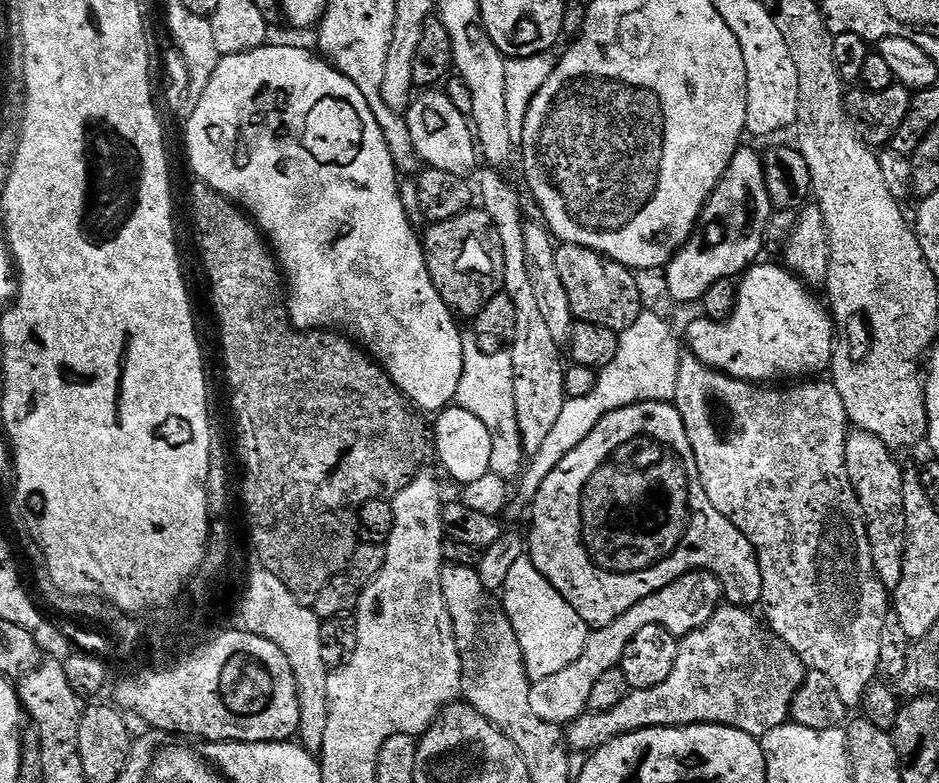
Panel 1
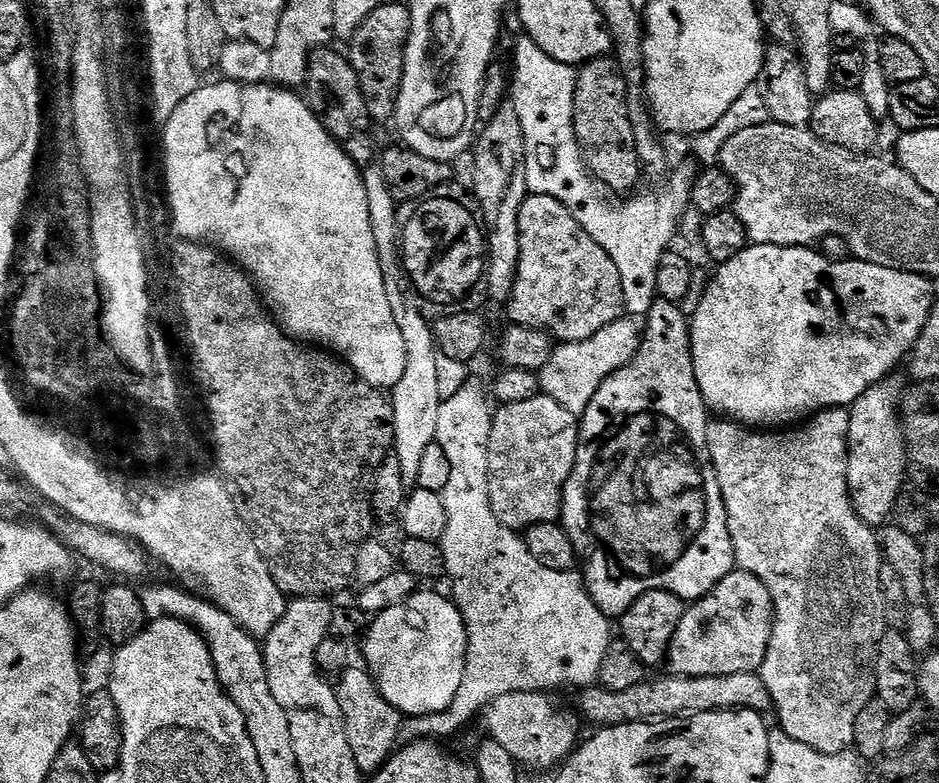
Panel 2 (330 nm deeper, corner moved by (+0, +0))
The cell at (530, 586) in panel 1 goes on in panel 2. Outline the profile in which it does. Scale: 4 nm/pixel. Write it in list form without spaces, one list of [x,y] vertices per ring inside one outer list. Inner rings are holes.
[[[467,382],[448,401],[441,403],[438,410],[436,444],[442,446],[446,458],[450,461],[450,482],[443,490],[446,506],[446,530],[438,542],[445,554],[447,579],[452,580],[451,599],[460,609],[466,634],[466,670],[462,670],[462,686],[454,694],[454,702],[438,714],[413,716],[402,724],[402,736],[405,741],[427,740],[452,736],[459,728],[464,728],[472,719],[493,700],[502,698],[502,694],[525,690],[553,690],[563,685],[583,689],[599,681],[602,670],[602,658],[612,645],[614,628],[609,617],[592,600],[588,586],[579,571],[559,572],[550,570],[524,545],[524,537],[517,529],[502,526],[490,506],[490,478],[488,477],[488,443],[494,408],[489,393],[484,393],[480,384]]]

